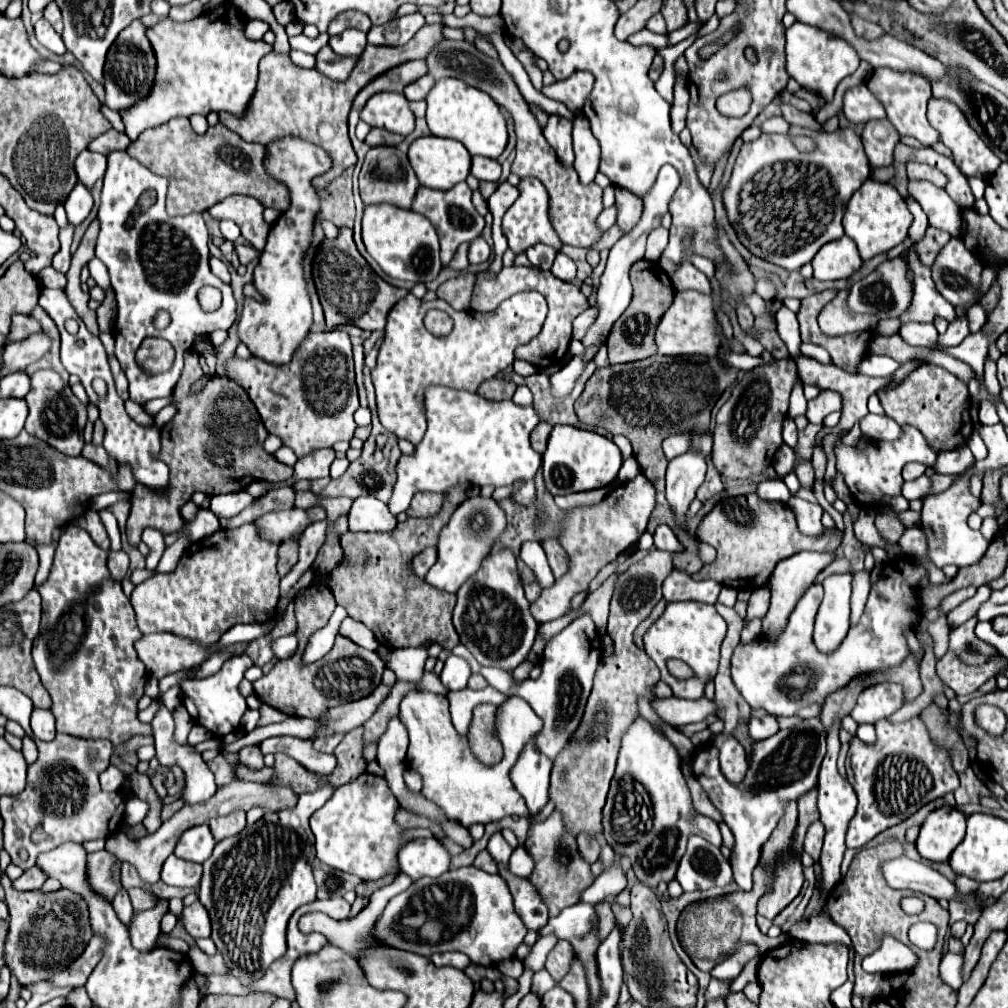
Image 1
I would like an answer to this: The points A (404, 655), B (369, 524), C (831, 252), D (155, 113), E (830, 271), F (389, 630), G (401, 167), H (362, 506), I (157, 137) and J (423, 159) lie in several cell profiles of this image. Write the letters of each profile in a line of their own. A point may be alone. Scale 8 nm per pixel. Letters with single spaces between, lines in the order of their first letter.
A
B H
C E
D
F
G
I
J

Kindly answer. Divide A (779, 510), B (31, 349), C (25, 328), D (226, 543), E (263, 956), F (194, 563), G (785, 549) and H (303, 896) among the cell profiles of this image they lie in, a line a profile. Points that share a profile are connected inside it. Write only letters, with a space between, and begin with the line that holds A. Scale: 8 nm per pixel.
A G
B
C
D F
E H

